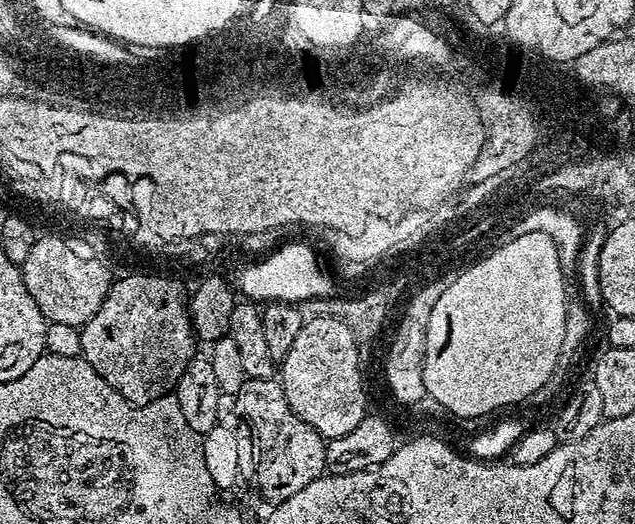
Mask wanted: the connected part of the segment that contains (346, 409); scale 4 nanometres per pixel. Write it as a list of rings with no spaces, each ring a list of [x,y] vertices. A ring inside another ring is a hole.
[[[312,316],[305,319],[302,330],[298,330],[298,339],[290,346],[290,354],[282,362],[284,376],[282,387],[288,405],[302,417],[307,424],[314,426],[325,441],[337,440],[342,434],[350,434],[358,422],[369,411],[368,392],[364,389],[364,372],[360,369],[362,349],[355,340],[355,332],[345,320],[333,316]]]

